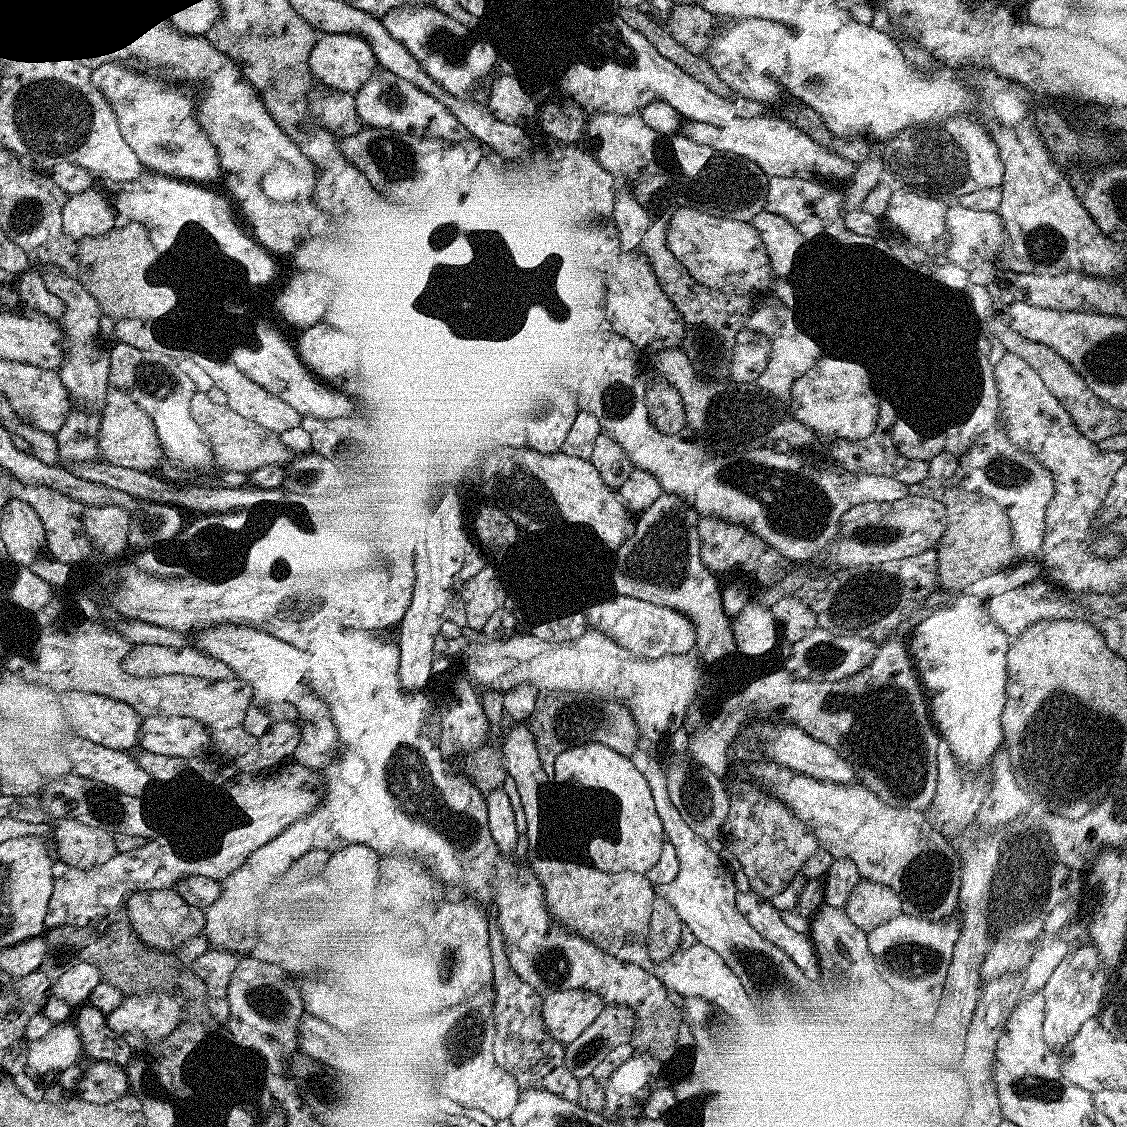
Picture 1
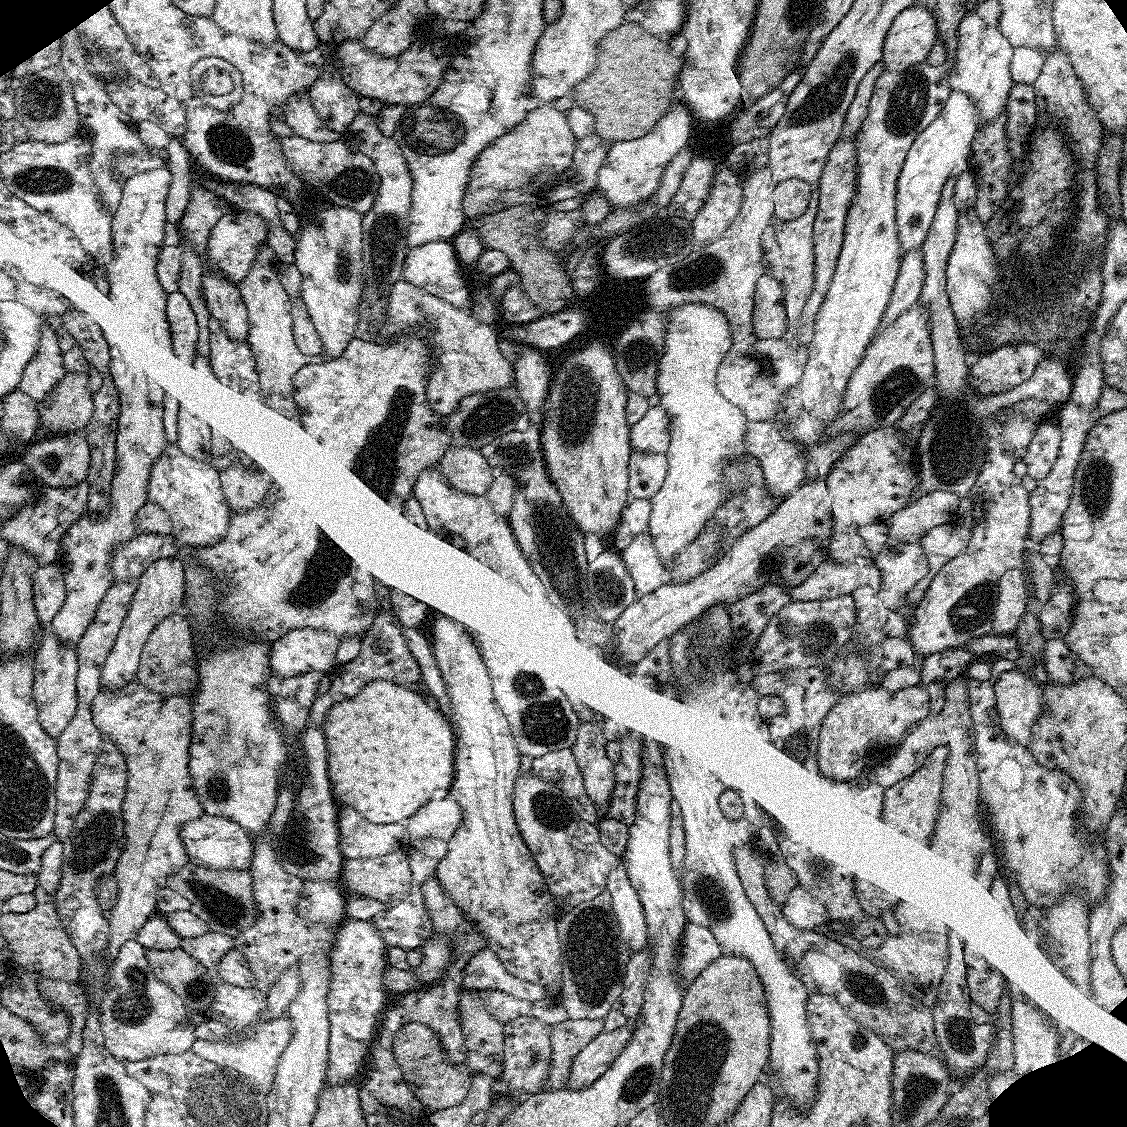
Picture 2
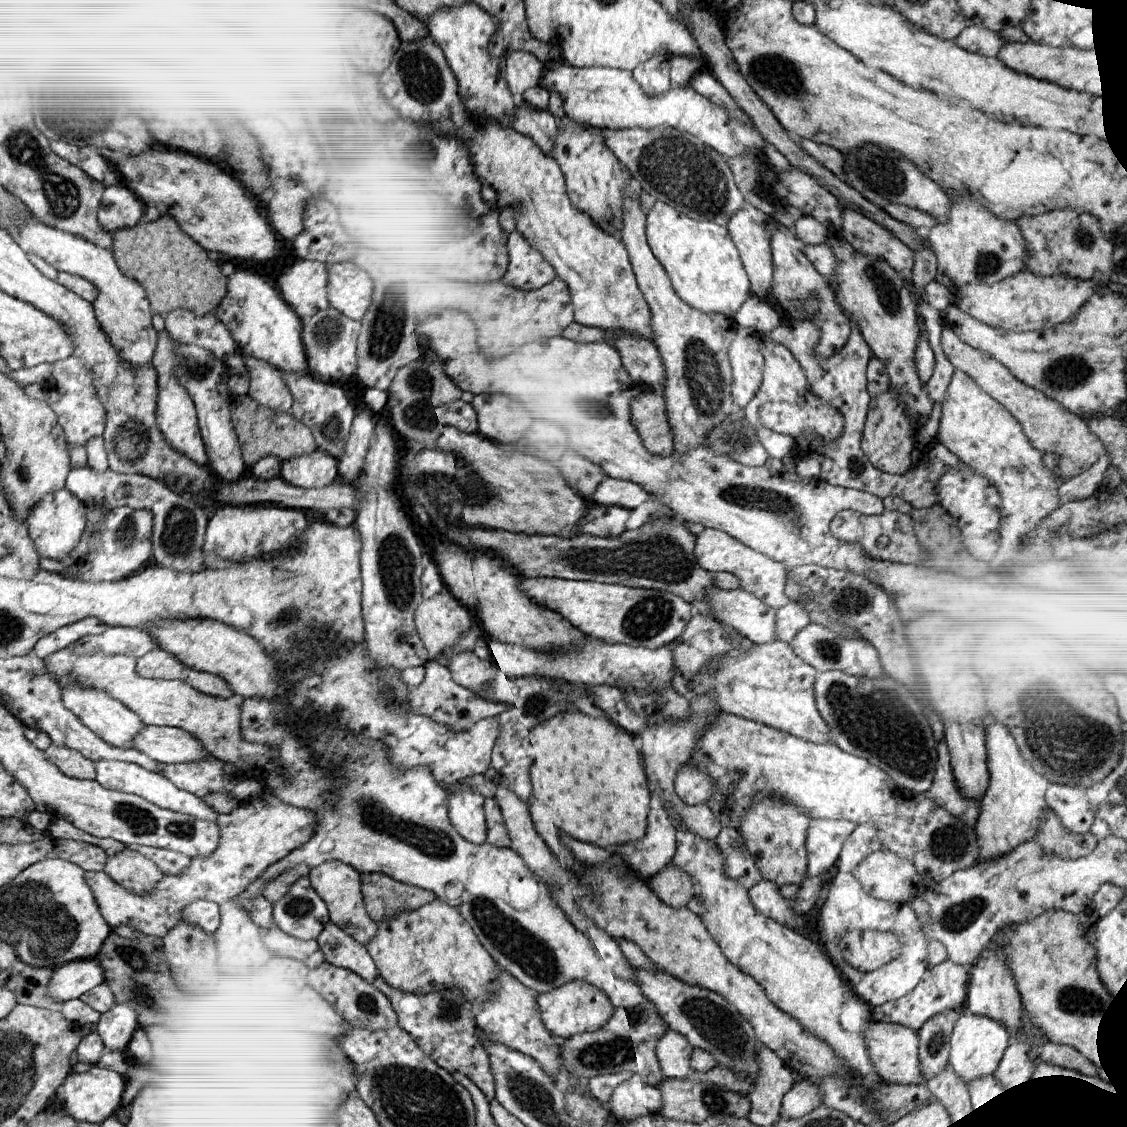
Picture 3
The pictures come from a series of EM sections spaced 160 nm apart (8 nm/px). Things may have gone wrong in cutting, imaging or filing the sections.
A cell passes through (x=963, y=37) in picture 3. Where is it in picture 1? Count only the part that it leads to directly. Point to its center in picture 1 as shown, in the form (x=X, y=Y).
(x=1048, y=11)

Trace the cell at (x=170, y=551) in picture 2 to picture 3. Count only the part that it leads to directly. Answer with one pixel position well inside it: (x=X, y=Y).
(x=301, y=913)

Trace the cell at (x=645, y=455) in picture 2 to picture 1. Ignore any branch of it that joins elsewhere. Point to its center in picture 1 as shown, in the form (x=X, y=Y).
(x=584, y=434)

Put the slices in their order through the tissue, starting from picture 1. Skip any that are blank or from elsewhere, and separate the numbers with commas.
1, 3, 2

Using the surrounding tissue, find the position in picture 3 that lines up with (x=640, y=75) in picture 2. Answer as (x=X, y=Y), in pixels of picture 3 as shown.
(x=161, y=263)

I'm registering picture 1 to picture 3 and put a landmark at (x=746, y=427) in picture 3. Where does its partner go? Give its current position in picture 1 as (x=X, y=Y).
(x=752, y=403)

